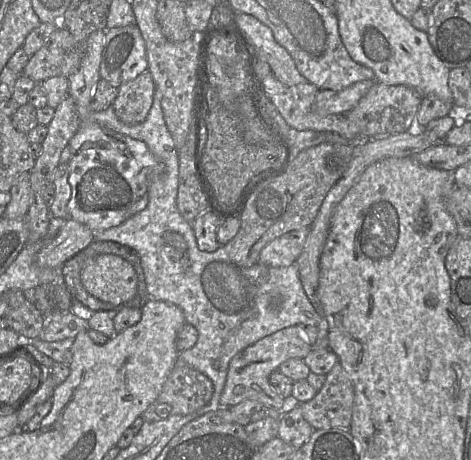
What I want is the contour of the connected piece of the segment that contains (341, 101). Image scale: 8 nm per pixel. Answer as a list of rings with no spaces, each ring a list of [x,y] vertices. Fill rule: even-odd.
[[[364,80],[342,90],[319,90],[315,98],[314,111],[322,116],[347,114],[375,82],[375,80]]]

